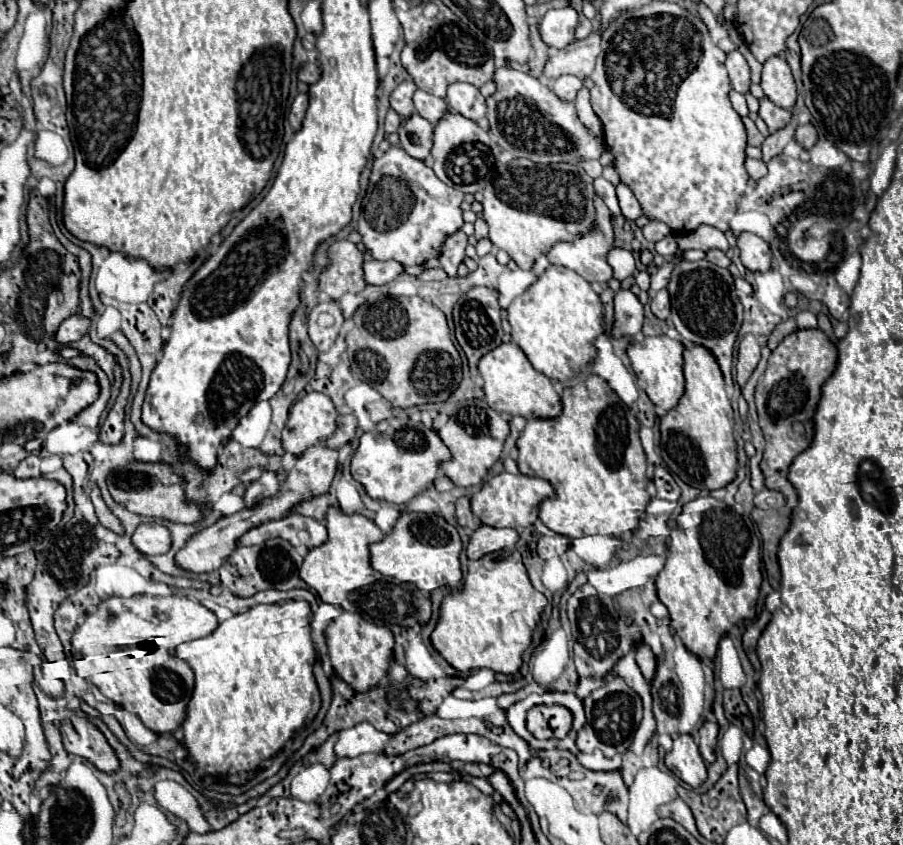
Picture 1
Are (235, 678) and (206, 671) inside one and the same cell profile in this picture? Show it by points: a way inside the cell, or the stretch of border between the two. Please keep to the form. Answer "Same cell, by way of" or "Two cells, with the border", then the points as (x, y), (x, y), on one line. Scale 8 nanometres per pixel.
Same cell, by way of (220, 669)

